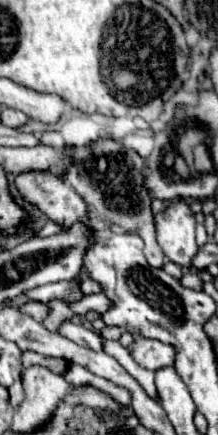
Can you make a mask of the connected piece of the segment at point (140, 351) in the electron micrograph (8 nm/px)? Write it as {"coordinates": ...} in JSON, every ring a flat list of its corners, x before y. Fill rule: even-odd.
{"coordinates":[[138,336,130,348,130,354,142,368,158,370,164,366,174,366,176,346]]}

